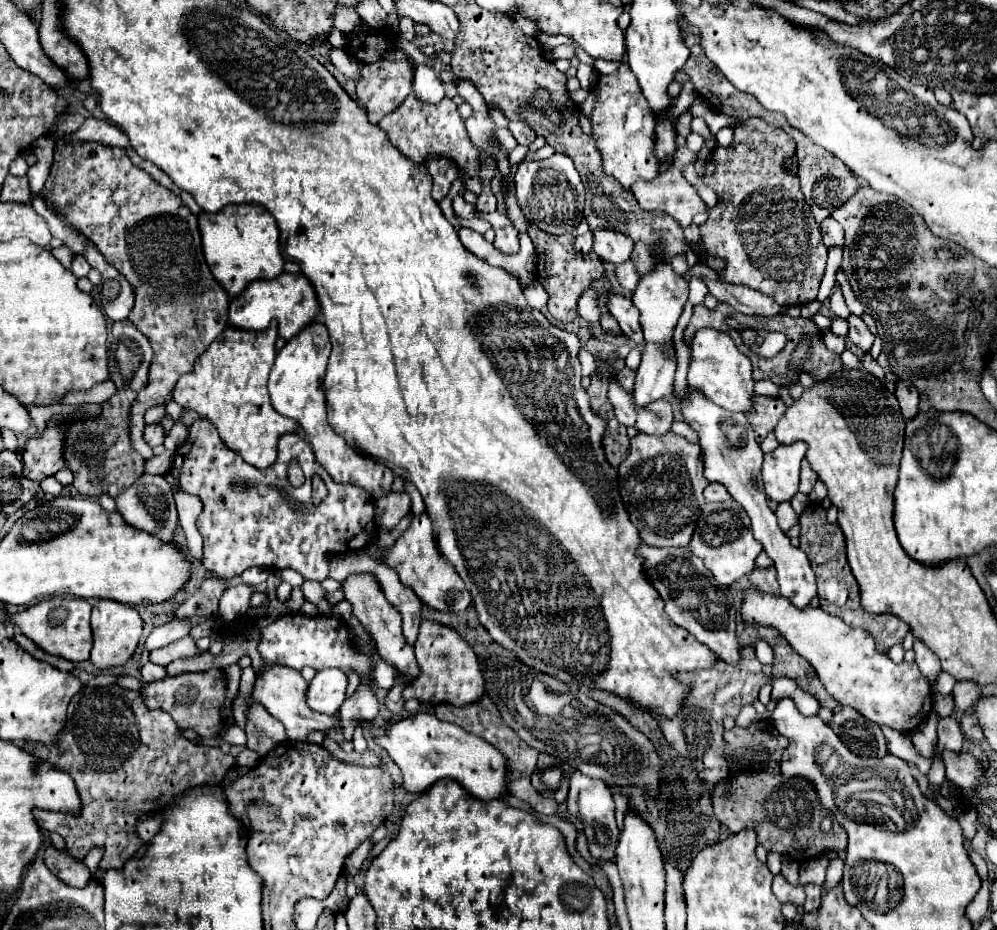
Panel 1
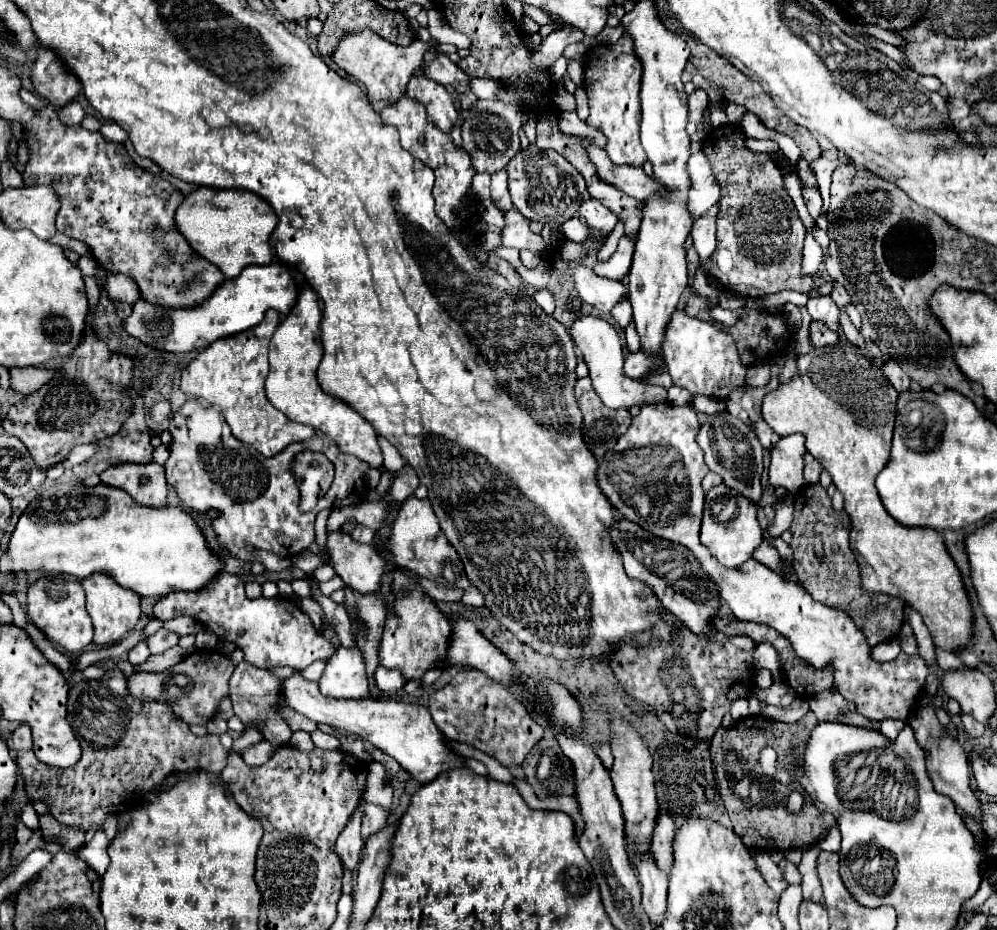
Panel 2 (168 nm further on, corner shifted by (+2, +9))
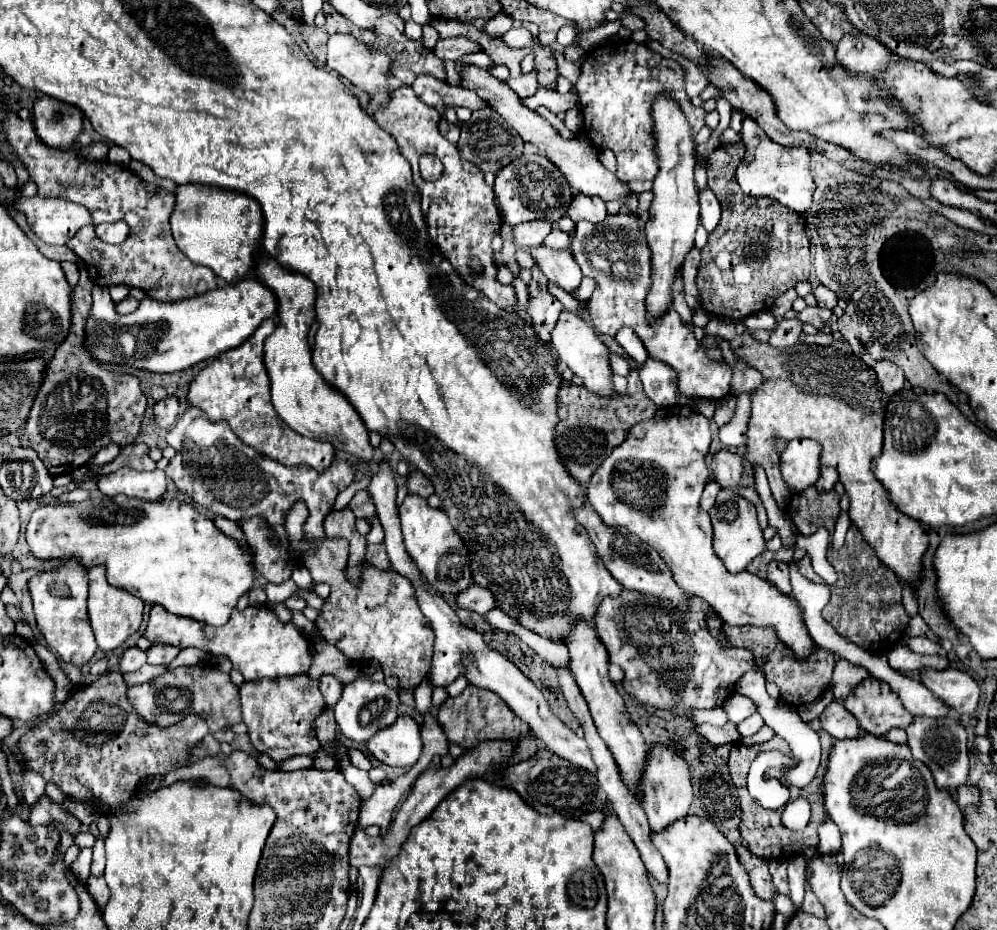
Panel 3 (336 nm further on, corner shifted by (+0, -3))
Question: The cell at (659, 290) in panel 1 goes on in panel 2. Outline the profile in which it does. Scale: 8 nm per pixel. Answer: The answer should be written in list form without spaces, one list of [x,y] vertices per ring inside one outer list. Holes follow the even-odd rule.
[[[638,1],[632,9],[632,13],[626,13],[622,17],[622,25],[626,29],[626,33],[634,39],[636,45],[636,53],[638,59],[642,61],[644,67],[644,75],[642,75],[642,129],[640,129],[640,137],[642,137],[642,147],[648,155],[648,161],[652,163],[652,179],[662,183],[662,187],[666,187],[666,193],[654,193],[652,197],[648,197],[644,201],[644,209],[642,209],[642,225],[638,231],[638,239],[636,239],[636,249],[634,249],[634,257],[632,257],[632,267],[628,271],[628,295],[634,307],[634,323],[638,327],[640,339],[642,339],[642,351],[648,353],[656,353],[660,355],[660,341],[662,341],[662,331],[666,329],[666,321],[670,321],[670,313],[676,309],[678,299],[682,295],[682,291],[686,289],[688,283],[688,275],[686,275],[686,249],[684,249],[684,241],[690,235],[692,229],[692,215],[688,211],[688,191],[692,187],[690,175],[686,171],[686,161],[690,157],[690,137],[686,133],[686,123],[688,123],[688,95],[684,93],[684,85],[680,81],[680,75],[686,67],[686,61],[690,57],[690,49],[688,45],[676,35],[670,33],[662,21],[658,21],[658,13],[654,13],[654,3],[652,1]]]

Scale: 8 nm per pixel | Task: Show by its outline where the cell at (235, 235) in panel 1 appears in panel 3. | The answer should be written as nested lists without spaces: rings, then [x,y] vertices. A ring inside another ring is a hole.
[[[178,185],[176,209],[170,217],[170,225],[176,245],[192,263],[210,267],[218,277],[234,283],[256,271],[256,253],[260,251],[264,231],[262,219],[260,205],[248,195],[216,187]]]

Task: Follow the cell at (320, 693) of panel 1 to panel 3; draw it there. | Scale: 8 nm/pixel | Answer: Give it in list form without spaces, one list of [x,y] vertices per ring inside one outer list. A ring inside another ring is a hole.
[[[360,675],[352,683],[344,685],[342,695],[334,705],[334,713],[340,733],[346,735],[348,739],[364,743],[382,727],[394,723],[394,719],[398,717],[398,691],[386,687],[384,683],[376,683],[370,677]]]

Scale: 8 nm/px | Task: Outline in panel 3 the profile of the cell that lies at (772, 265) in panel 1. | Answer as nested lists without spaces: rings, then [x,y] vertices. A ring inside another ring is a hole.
[[[720,145],[712,151],[706,159],[706,171],[708,171],[708,187],[716,193],[720,205],[722,205],[722,219],[720,225],[708,235],[708,243],[702,249],[702,261],[698,267],[698,289],[700,289],[700,303],[702,307],[718,317],[738,319],[760,311],[768,311],[778,295],[788,291],[790,287],[796,287],[800,281],[808,281],[810,273],[810,239],[806,235],[806,223],[804,219],[780,205],[778,201],[772,201],[768,197],[748,197],[740,193],[740,185],[736,181],[736,167],[744,159],[744,145]]]

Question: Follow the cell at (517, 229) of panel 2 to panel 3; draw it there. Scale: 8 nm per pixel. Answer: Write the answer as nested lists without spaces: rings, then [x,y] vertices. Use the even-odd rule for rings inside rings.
[[[532,221],[532,223],[520,223],[514,227],[514,243],[524,245],[540,245],[544,237],[552,231],[552,225],[548,221]]]

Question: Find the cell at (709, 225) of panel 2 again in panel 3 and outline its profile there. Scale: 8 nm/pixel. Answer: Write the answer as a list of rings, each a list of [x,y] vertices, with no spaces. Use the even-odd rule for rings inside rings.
[[[710,189],[698,191],[700,193],[700,223],[706,231],[714,231],[716,225],[720,225],[720,201]]]

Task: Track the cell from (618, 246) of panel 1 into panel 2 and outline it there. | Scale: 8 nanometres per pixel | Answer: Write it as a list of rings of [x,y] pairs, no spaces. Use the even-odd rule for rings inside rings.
[[[584,197],[578,213],[584,215],[588,225],[600,229],[602,233],[610,233],[618,221],[618,217],[610,209],[606,209],[596,197]]]

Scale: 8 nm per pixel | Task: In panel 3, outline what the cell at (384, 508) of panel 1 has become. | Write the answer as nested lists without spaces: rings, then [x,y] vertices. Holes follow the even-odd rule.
[[[412,471],[406,479],[406,487],[410,495],[420,495],[420,497],[430,497],[432,495],[432,483],[420,473],[420,471]]]

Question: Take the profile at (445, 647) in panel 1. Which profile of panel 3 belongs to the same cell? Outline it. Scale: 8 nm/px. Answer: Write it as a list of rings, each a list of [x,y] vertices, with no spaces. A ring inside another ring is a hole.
[[[296,503],[290,513],[286,515],[286,529],[288,529],[288,539],[294,549],[304,553],[304,565],[308,567],[312,579],[316,583],[328,583],[332,587],[320,617],[316,619],[316,627],[320,629],[320,635],[328,639],[330,645],[338,647],[348,659],[354,661],[372,661],[376,659],[382,665],[382,671],[390,677],[396,677],[400,681],[400,689],[412,689],[416,687],[428,673],[430,661],[432,661],[432,651],[434,651],[434,633],[432,627],[428,625],[426,617],[420,613],[420,605],[416,601],[414,585],[406,577],[400,577],[394,571],[380,571],[368,563],[364,563],[364,575],[362,575],[362,585],[360,589],[354,587],[346,577],[346,561],[348,561],[348,541],[330,541],[324,539],[320,547],[312,547],[308,541],[302,537],[302,525],[308,517],[308,509],[304,503]]]

